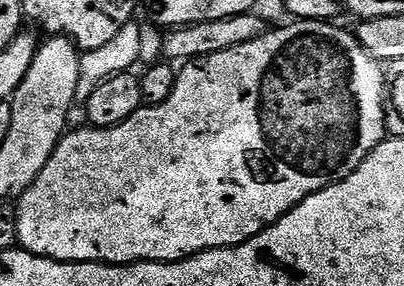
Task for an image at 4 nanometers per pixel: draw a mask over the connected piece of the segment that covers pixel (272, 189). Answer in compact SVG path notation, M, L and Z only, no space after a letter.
M292 20L287 24L291 25L284 29L272 28L262 37L244 45L234 45L229 51L188 60L184 64L187 66L178 70L169 99L160 105L147 105L138 109L125 123L114 125L112 129L72 128L64 133L41 175L37 175L35 182L18 198L19 245L31 253L52 257L54 261L98 261L104 265L133 265L136 261L184 261L186 257L203 253L206 249L233 249L253 239L253 235L277 223L277 219L284 217L309 195L357 171L364 159L388 136L384 66L361 47L350 28L342 29L339 23Z

